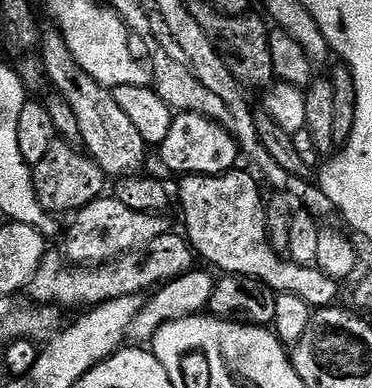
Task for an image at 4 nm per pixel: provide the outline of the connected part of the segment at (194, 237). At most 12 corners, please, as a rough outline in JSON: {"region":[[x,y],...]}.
{"region":[[241,168],[187,174],[184,237],[225,274],[312,308],[338,279],[269,243],[266,199]]}

